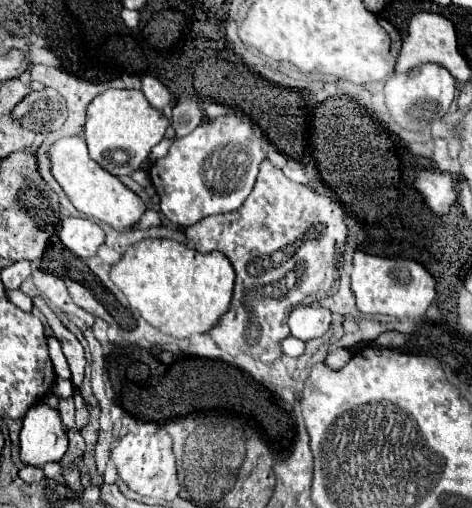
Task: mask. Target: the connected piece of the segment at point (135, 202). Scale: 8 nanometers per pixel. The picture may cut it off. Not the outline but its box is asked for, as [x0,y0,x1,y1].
[49,137,145,231]

